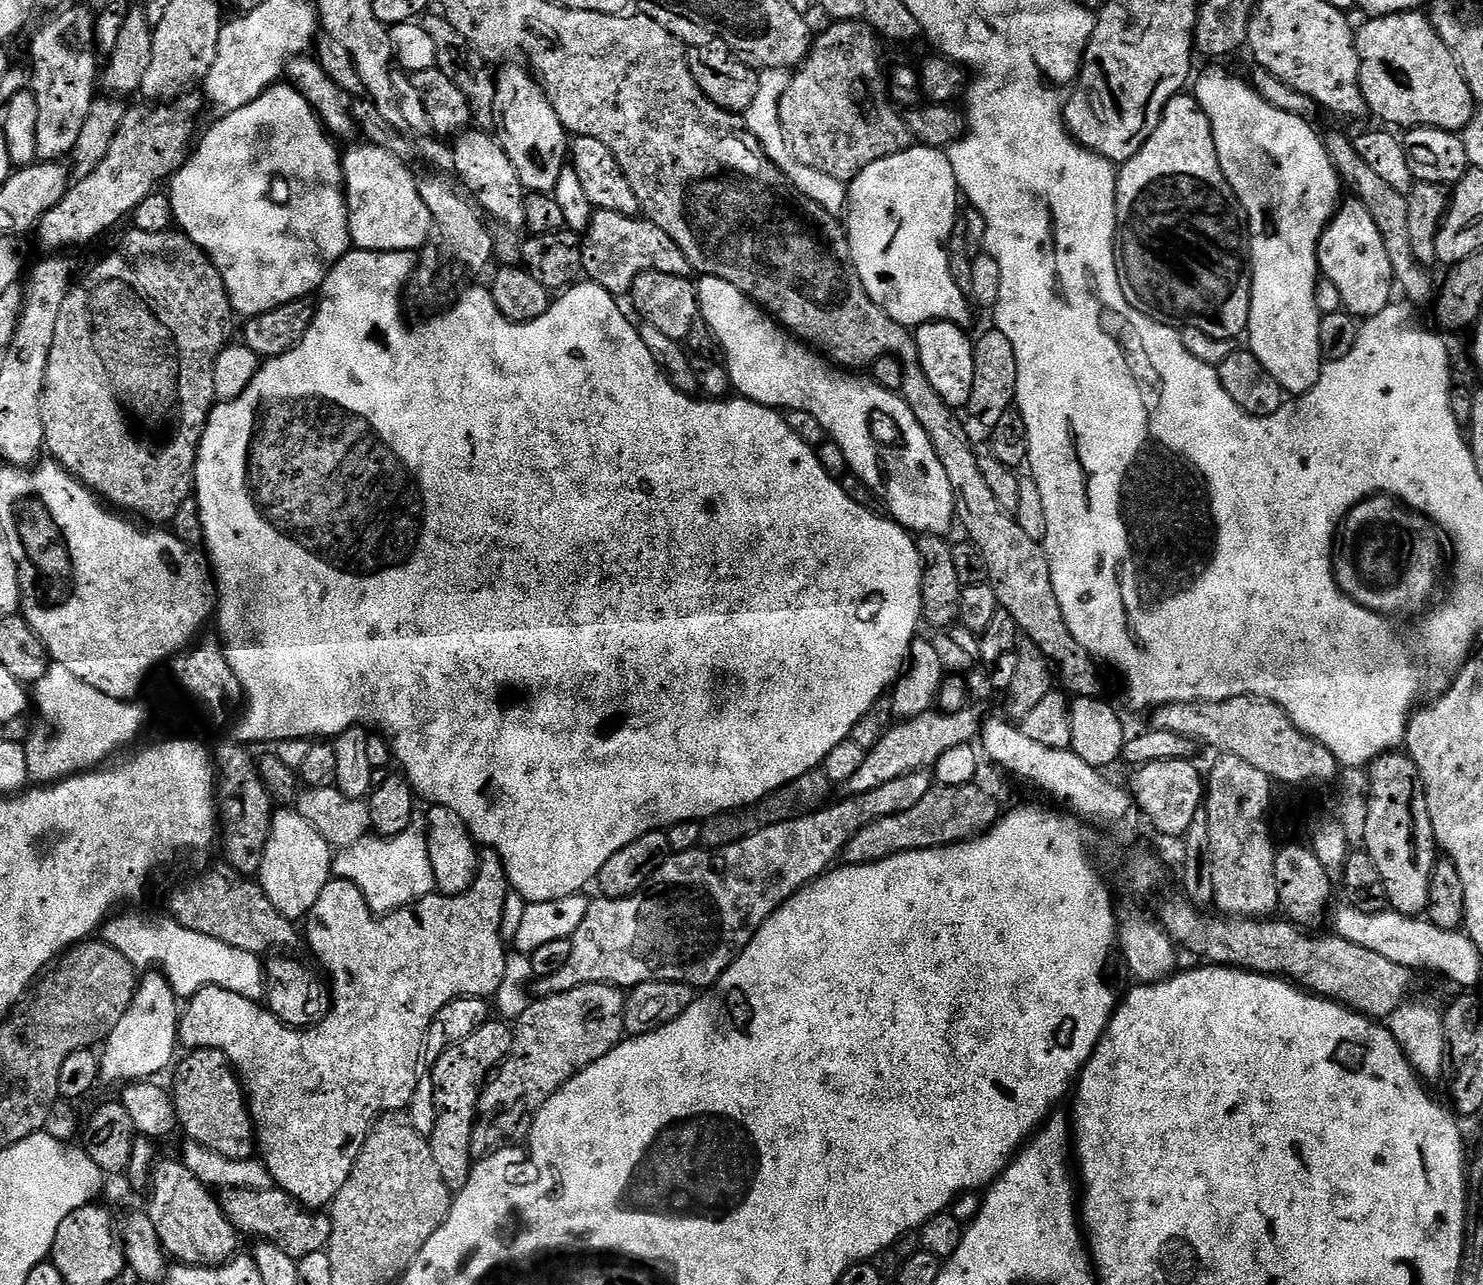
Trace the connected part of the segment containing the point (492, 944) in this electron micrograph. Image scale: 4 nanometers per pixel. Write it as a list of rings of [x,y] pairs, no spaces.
[[[495,854],[483,857],[476,881],[462,894],[424,896],[421,900],[416,900],[412,904],[400,908],[397,912],[377,916],[374,915],[371,904],[357,884],[343,878],[333,878],[328,881],[322,898],[318,898],[318,902],[314,902],[312,911],[306,917],[306,925],[308,924],[306,944],[308,940],[308,944],[317,958],[324,963],[323,971],[330,977],[330,987],[334,997],[332,1010],[323,1022],[313,1024],[310,1028],[290,1028],[273,1014],[271,1008],[265,1006],[260,1000],[250,999],[249,996],[234,992],[203,997],[203,999],[205,998],[203,1047],[217,1048],[218,1051],[224,1052],[228,1056],[229,1062],[236,1069],[246,1089],[246,1099],[254,1121],[259,1155],[268,1164],[275,1183],[299,1200],[301,1205],[312,1210],[323,1209],[320,1208],[323,1204],[324,1207],[331,1205],[338,1190],[342,1190],[342,1186],[346,1186],[346,1178],[350,1178],[356,1159],[364,1153],[364,1140],[372,1131],[373,1124],[381,1116],[399,1113],[411,1105],[416,1088],[420,1084],[422,1075],[420,1059],[423,1061],[426,1056],[428,1031],[438,1012],[450,1001],[463,996],[495,997],[496,991],[500,989],[508,973],[510,952],[509,949],[504,949],[504,907],[508,904],[508,892],[510,893],[508,873],[504,871],[503,860]]]

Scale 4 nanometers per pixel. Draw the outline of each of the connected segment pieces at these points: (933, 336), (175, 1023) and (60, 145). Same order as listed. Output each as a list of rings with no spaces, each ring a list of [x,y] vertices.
[[[931,320],[915,329],[916,352],[920,355],[919,367],[926,372],[926,381],[931,391],[940,395],[945,404],[953,410],[971,405],[972,395],[976,389],[976,369],[978,353],[973,337],[964,333],[959,324],[951,324],[949,320]]]
[[[152,970],[148,977],[139,981],[136,989],[136,997],[132,999],[132,1005],[126,1010],[122,1022],[114,1026],[107,1040],[102,1044],[102,1055],[100,1058],[100,1079],[106,1085],[116,1084],[119,1080],[123,1082],[135,1082],[159,1077],[159,1072],[173,1063],[172,1055],[176,1052],[176,1035],[180,1032],[180,1004],[181,997],[177,996],[172,981],[163,971]]]
[[[91,7],[57,11],[53,20],[40,28],[32,40],[30,86],[39,103],[37,157],[44,162],[60,162],[71,157],[82,135],[82,126],[98,98],[98,77],[102,64],[96,61],[96,16]]]

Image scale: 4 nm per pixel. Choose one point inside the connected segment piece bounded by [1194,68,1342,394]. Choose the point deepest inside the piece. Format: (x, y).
(1293, 184)

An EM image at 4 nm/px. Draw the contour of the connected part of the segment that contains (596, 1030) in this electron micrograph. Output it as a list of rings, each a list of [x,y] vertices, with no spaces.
[[[579,984],[574,990],[566,990],[562,994],[554,994],[553,996],[541,996],[533,999],[528,1005],[528,1009],[520,1015],[519,1020],[514,1024],[514,1039],[512,1042],[512,1051],[507,1060],[500,1065],[494,1076],[494,1096],[508,1096],[508,1100],[516,1100],[516,1096],[524,1096],[524,1100],[528,1100],[528,1104],[545,1104],[562,1086],[566,1086],[566,1082],[570,1082],[570,1078],[574,1078],[582,1070],[586,1070],[586,1066],[590,1066],[594,1062],[598,1062],[598,1058],[602,1058],[606,1054],[610,1054],[610,1050],[614,1050],[614,1046],[618,1046],[620,1041],[625,1039],[625,1005],[626,996],[621,989],[614,984]]]

